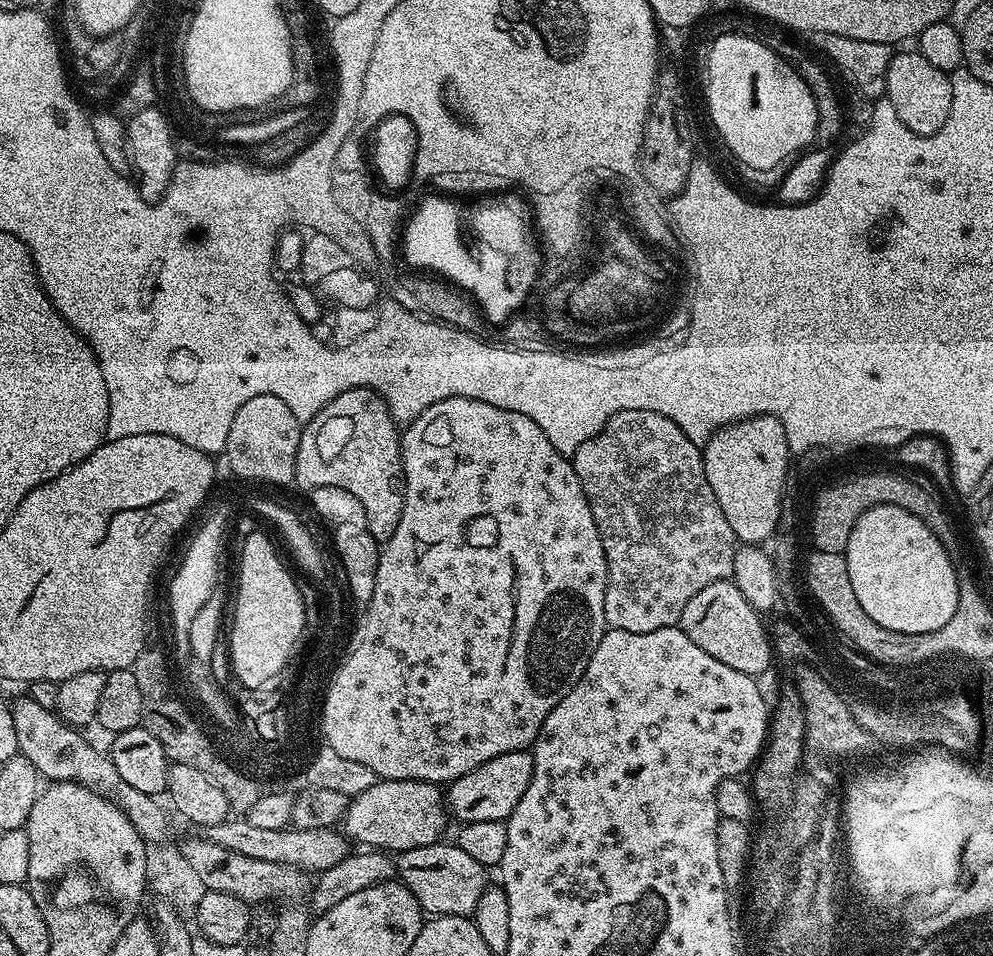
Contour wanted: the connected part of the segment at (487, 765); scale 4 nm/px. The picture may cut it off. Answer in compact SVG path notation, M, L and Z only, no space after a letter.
M531 751L498 754L498 758L490 758L490 762L482 762L478 770L470 770L470 774L462 774L462 778L452 781L446 788L446 808L457 821L470 822L507 821L509 814L518 806L522 794L526 794L526 786L530 786L530 778L534 774L534 762Z

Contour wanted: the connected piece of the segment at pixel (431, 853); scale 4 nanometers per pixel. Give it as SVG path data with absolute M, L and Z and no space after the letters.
M437 842L397 853L394 863L397 877L418 898L421 911L430 916L473 915L482 893L488 887L487 869L455 843Z

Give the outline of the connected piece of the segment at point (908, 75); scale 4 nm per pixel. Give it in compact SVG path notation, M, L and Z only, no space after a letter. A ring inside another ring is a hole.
M918 50L897 51L891 60L896 64L896 96L886 96L902 123L919 136L932 136L946 124L953 109L955 83L951 75L931 65Z

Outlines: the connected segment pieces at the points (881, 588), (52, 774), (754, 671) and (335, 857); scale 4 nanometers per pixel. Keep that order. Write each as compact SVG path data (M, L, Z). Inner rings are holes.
M876 504L866 510L854 524L856 532L852 535L849 549L849 568L852 583L860 603L872 613L888 630L909 634L909 632L928 632L928 628L940 628L954 615L958 606L961 581L956 578L956 568L939 540L937 533L921 518L902 510L902 506L893 504Z
M31 696L22 697L11 703L14 730L17 733L19 755L24 756L35 766L43 779L50 782L72 781L86 785L100 796L114 801L123 813L130 818L131 825L138 830L141 837L149 843L162 842L168 837L170 820L165 810L157 803L158 800L150 795L135 790L123 781L115 769L111 757L94 748L82 735L79 729L68 725L53 709L42 707L34 702Z
M732 579L710 582L706 590L698 590L690 602L686 602L686 610L682 610L679 628L694 642L694 646L706 650L710 658L718 658L726 666L734 670L742 670L742 674L755 678L773 667L772 656L774 649L770 643L766 624L762 621L761 613L746 602L742 590Z
M229 818L204 830L205 839L234 853L246 854L250 858L294 865L300 871L319 874L345 859L350 854L350 844L341 831L318 827L313 830L288 827L286 829L259 829L249 824L246 818Z

